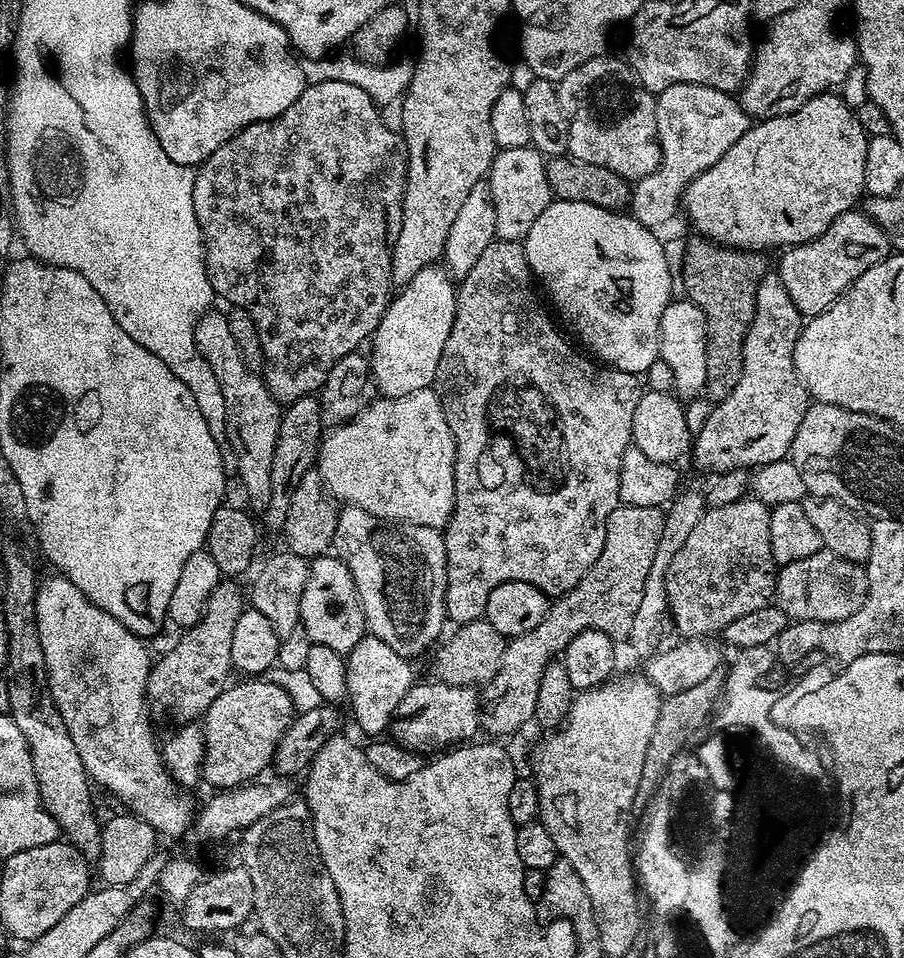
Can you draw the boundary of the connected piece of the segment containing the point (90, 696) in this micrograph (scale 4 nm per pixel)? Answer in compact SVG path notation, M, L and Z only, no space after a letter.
M52 574L48 581L41 583L36 592L36 618L37 630L41 638L42 650L45 652L45 666L48 668L48 685L51 688L52 698L57 704L58 710L61 712L62 721L66 724L70 737L74 740L75 749L82 758L82 764L88 772L89 781L93 785L101 784L108 792L113 792L118 799L122 800L126 807L130 810L131 815L140 816L150 827L161 837L164 836L180 836L189 831L194 823L194 808L192 812L192 804L187 800L185 793L181 791L172 775L168 772L168 767L164 765L164 757L161 749L158 747L158 740L152 737L152 728L148 725L148 708L150 709L150 701L148 699L148 673L152 671L154 663L153 657L150 655L150 648L147 643L144 644L135 636L137 633L133 631L129 625L123 620L119 620L116 616L106 614L106 610L102 610L98 606L94 606L84 597L78 590L78 586L74 586L65 576Z

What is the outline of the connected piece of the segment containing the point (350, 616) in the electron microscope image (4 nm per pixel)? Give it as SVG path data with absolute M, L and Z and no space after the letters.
M334 554L315 557L308 569L306 590L302 590L302 610L300 611L302 632L318 646L330 646L330 650L347 654L358 646L366 634L364 611L346 565Z

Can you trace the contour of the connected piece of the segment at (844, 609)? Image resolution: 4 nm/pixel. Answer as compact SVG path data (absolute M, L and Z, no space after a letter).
M827 550L810 554L810 558L802 558L798 562L783 565L776 578L775 603L792 622L801 620L823 624L842 622L858 614L867 598L867 571L861 565L846 558L838 558L838 554Z

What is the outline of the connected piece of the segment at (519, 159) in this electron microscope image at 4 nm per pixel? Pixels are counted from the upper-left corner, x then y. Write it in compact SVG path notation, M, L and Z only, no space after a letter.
M502 148L488 169L487 186L494 198L496 235L502 240L523 241L524 235L554 197L546 176L546 157L537 148Z

